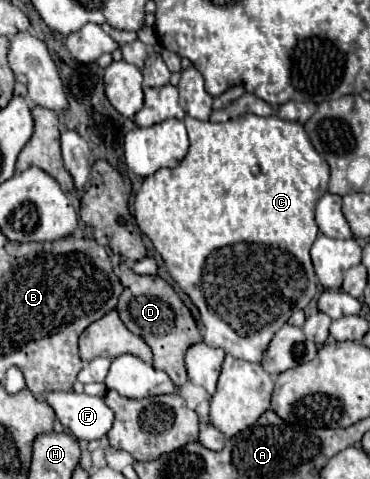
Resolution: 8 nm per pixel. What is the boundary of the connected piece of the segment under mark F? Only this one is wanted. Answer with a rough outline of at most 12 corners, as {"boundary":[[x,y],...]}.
{"boundary":[[49,392],[65,430],[101,440],[113,410],[85,392]]}

